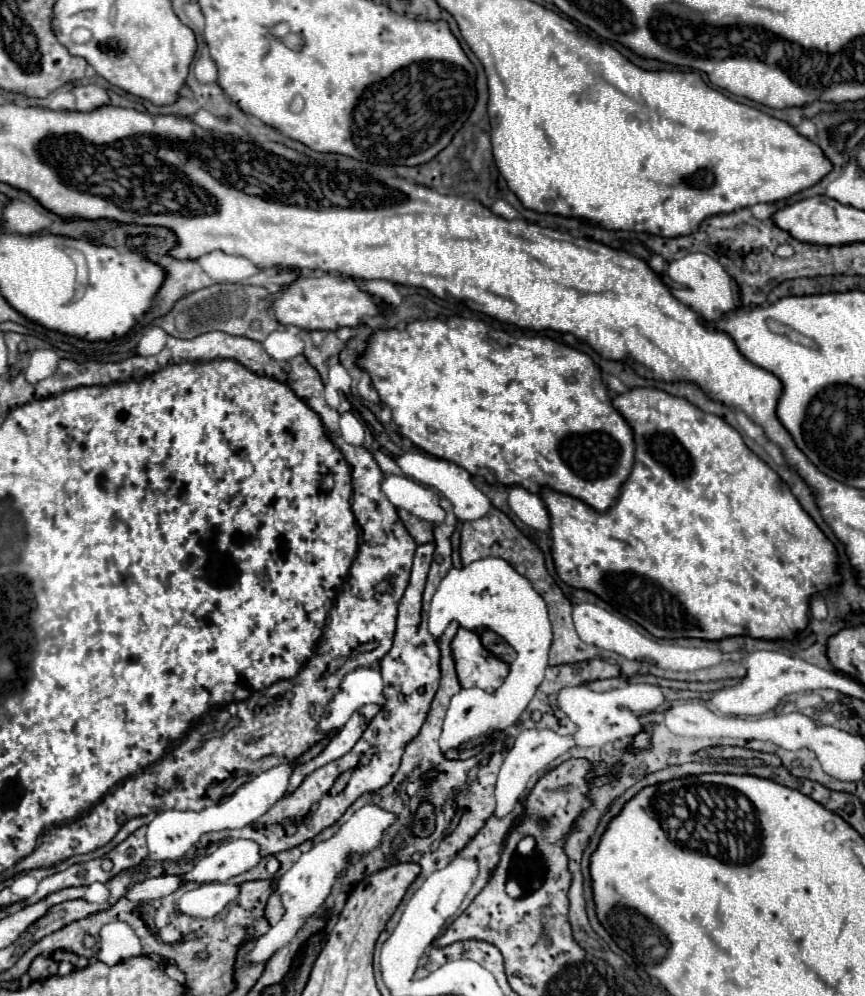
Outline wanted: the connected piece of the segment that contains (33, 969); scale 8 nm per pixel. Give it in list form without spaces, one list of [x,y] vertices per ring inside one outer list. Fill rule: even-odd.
[[[38,955],[34,961],[32,961],[32,965],[30,965],[30,969],[28,969],[28,975],[32,977],[32,979],[44,979],[44,977],[48,977],[48,975],[56,975],[58,973],[58,961],[54,961],[52,957],[44,957],[44,955]]]

